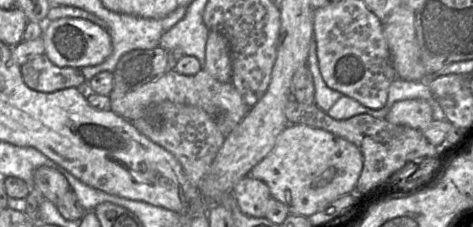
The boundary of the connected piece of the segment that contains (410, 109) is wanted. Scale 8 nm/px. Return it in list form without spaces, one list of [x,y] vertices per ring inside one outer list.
[[[406,99],[395,102],[385,119],[393,124],[426,129],[433,121],[432,107],[423,99]]]

